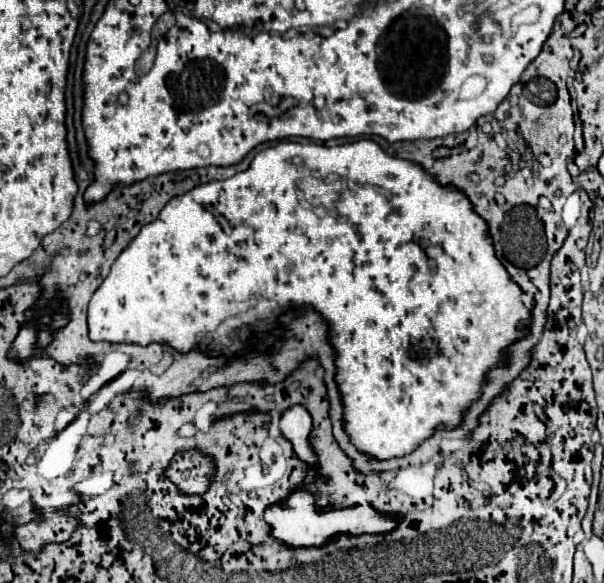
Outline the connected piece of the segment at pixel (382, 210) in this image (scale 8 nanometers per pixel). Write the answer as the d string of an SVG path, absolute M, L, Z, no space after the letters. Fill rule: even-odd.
M359 139L355 143L345 143L337 147L281 141L275 147L267 147L259 151L253 157L247 171L235 173L233 177L223 181L201 183L195 189L169 199L167 205L161 209L159 217L153 223L143 225L137 237L133 237L127 249L123 249L121 255L115 259L109 275L105 277L105 281L99 285L99 289L93 293L89 301L87 323L89 323L91 341L135 343L135 345L161 343L183 353L193 351L193 345L197 343L197 347L211 357L223 355L225 359L231 359L231 357L237 357L241 351L257 349L257 347L259 349L263 347L263 351L269 353L269 347L273 347L273 343L283 335L283 327L279 327L277 323L279 317L285 313L283 307L303 307L303 305L311 305L329 325L327 339L335 351L335 383L343 401L343 429L359 453L375 459L405 457L413 453L425 439L429 439L439 427L443 429L459 427L463 421L463 415L481 397L481 389L487 381L489 369L503 363L509 345L529 335L531 311L533 311L533 299L521 291L521 287L511 279L503 263L497 259L487 221L475 211L473 203L461 189L457 189L455 185L445 185L445 187L439 185L435 177L429 175L421 165L387 155L383 147L373 139ZM327 175L335 175L339 179L337 181L321 179ZM297 191L303 191L309 203L313 205L319 203L333 213L329 213L329 217L317 217L313 211L303 209L297 201Z

